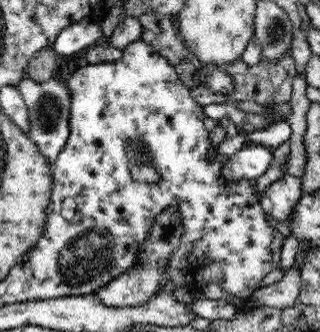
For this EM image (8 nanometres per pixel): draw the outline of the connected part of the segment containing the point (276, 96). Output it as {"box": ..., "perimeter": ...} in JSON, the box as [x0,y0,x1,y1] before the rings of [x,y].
{"box":[221,52,298,108],"perimeter":[[[291,52],[285,54],[277,63],[266,62],[263,58],[253,66],[245,64],[241,59],[234,63],[227,63],[221,70],[229,74],[235,85],[235,92],[229,94],[229,98],[235,102],[253,101],[261,106],[271,108],[275,105],[283,105],[291,101],[293,79],[298,74]]]}

